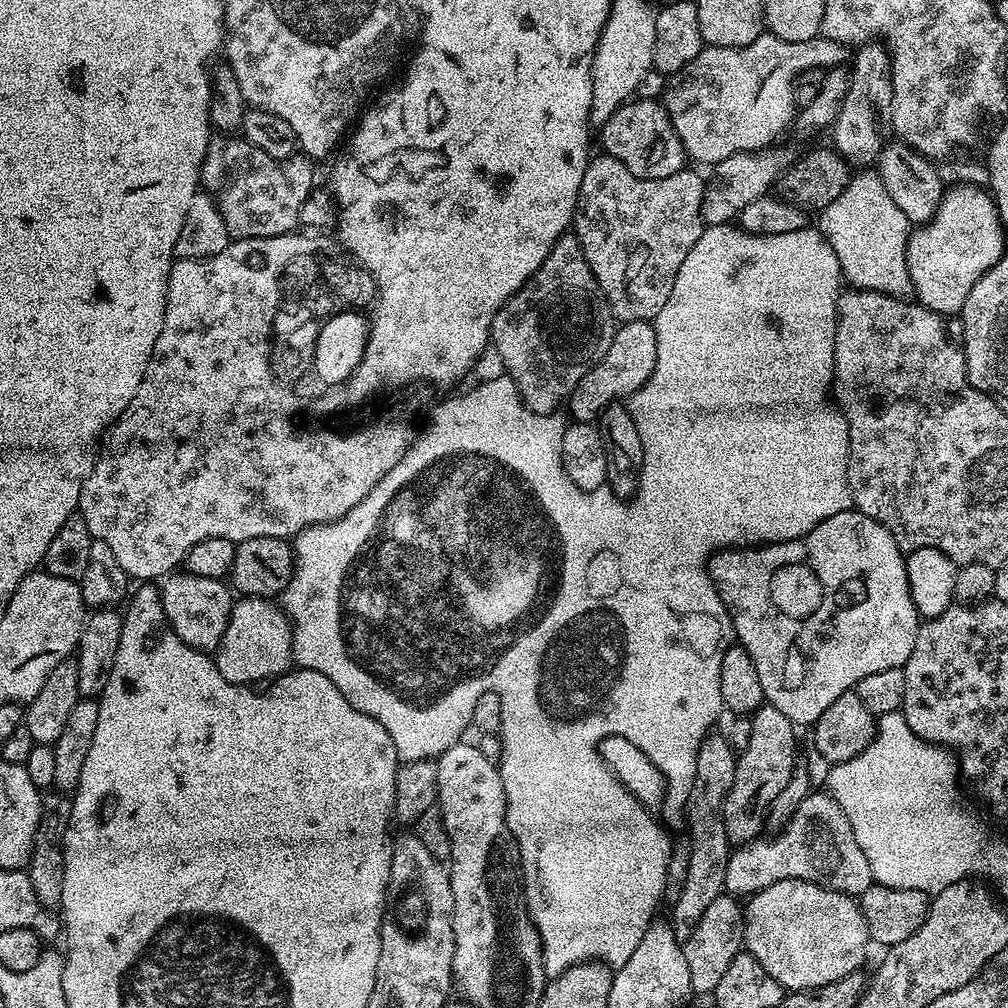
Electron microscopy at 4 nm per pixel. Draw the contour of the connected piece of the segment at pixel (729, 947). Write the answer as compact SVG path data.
M721 894L714 898L710 902L710 906L706 906L706 910L702 913L702 918L698 918L698 922L687 940L683 941L682 945L686 965L690 970L693 993L715 993L722 974L726 974L726 969L730 967L730 962L734 962L734 958L742 950L746 912L742 904L739 904L736 900L739 899L732 894Z

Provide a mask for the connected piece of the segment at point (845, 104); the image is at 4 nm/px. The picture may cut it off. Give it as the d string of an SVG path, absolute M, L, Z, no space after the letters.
M869 42L855 49L856 57L852 60L852 72L850 71L849 88L846 90L845 98L841 102L837 112L835 123L831 125L831 143L835 151L840 153L843 160L847 160L849 165L864 164L860 166L872 166L877 163L882 147L880 140L880 124L876 121L876 112L880 112L889 107L892 102L892 58L889 49L880 42Z

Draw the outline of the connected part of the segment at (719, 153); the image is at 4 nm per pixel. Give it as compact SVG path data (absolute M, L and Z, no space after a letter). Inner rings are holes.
M761 34L757 40L741 48L713 48L705 46L700 53L671 77L672 85L662 96L662 103L668 110L674 130L682 142L685 153L704 164L715 166L721 160L739 152L764 150L788 123L793 123L794 109L798 101L795 87L804 72L829 70L843 65L845 45L817 38L806 42L786 42L771 34Z

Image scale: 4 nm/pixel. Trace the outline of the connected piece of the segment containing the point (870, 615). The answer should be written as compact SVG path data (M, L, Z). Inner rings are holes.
M858 510L834 514L834 518L826 518L826 522L814 526L814 530L810 530L797 540L787 540L785 544L766 544L755 550L720 550L709 559L706 567L712 583L715 584L720 601L723 602L724 609L732 620L735 639L740 639L737 640L739 647L748 651L754 662L754 670L758 670L758 679L762 682L765 701L771 707L782 710L782 714L786 714L786 718L790 718L793 725L801 726L800 724L804 723L807 725L817 720L822 710L826 710L826 706L830 706L830 702L834 702L834 698L840 696L842 690L855 689L856 680L862 678L865 672L903 665L912 649L914 633L922 623L921 617L913 608L910 586L906 583L905 559L905 553L898 550L896 539L888 535L888 531L882 528L877 520L871 520Z

